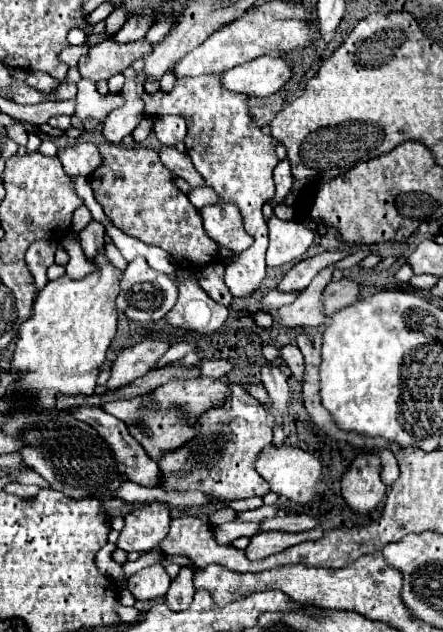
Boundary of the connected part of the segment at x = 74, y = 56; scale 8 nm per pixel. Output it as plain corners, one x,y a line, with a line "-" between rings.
67,45
67,47
59,53
59,61
65,63
65,65
69,65
69,67
75,67
77,61
79,61
79,57
85,55
87,49
89,49
87,45
79,45
79,47
75,47
75,45

